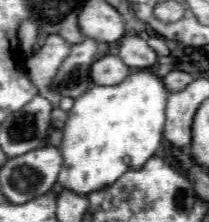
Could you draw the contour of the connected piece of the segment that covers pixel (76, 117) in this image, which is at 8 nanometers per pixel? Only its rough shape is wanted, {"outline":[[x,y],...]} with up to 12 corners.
{"outline":[[156,73],[94,85],[62,129],[58,183],[90,195],[162,145]]}

